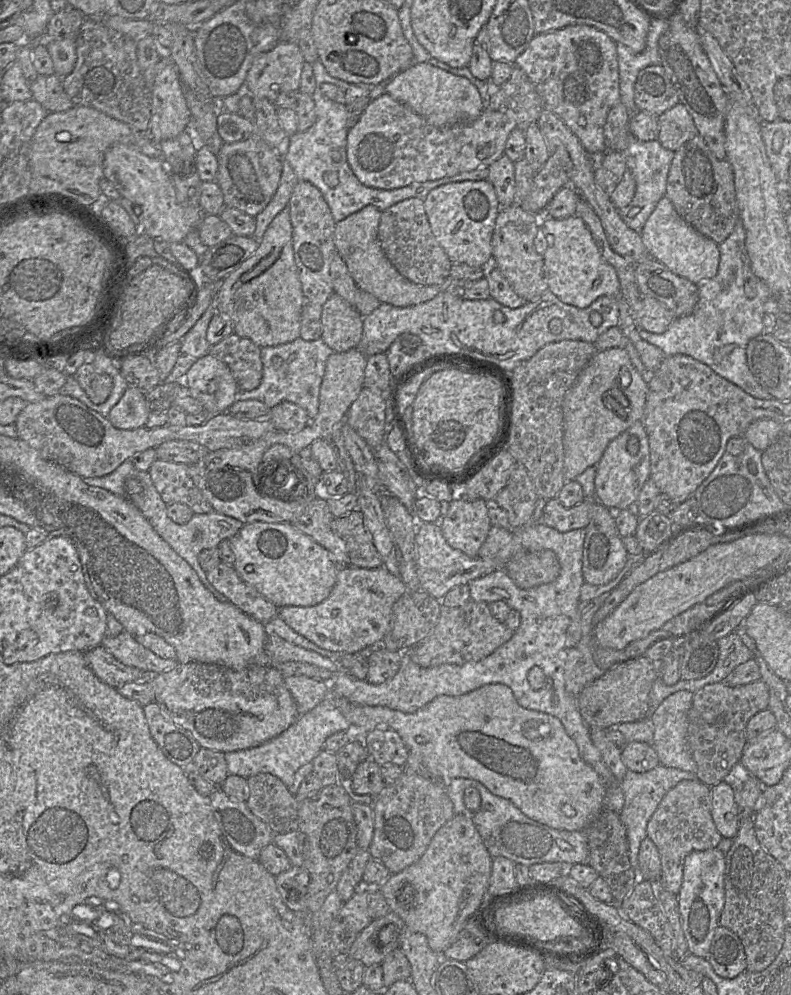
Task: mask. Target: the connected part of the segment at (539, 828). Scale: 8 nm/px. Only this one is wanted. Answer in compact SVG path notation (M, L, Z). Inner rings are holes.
M455 778L445 784L448 797L450 798L450 800L453 799L451 800L453 803L453 811L455 811L455 808L457 808L457 811L461 809L466 809L464 804L464 791L470 786L475 787L479 791L481 796L481 805L479 810L470 814L473 823L492 858L495 858L497 856L503 856L505 858L510 859L515 864L523 864L526 866L545 862L559 862L565 864L566 867L571 866L573 864L588 864L588 844L587 838L585 837L583 831L557 830L547 825L541 824L537 821L534 821L527 817L525 814L523 814L510 800L494 795L482 783L477 780ZM558 840L567 843L569 845L569 848L561 848L558 844Z

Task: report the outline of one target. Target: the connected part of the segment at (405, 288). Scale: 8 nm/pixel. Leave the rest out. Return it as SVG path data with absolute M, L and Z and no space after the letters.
M368 205L335 224L334 243L336 251L344 260L352 279L359 289L372 294L381 303L391 304L396 307L408 307L433 299L442 290L442 286L423 286L409 281L395 269L384 254L378 239L381 214L382 212L375 206Z

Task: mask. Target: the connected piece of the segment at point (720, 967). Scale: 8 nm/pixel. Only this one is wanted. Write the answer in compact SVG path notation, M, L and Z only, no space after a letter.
M719 925L714 933L708 961L716 974L732 979L746 970L746 957L739 937L730 929Z

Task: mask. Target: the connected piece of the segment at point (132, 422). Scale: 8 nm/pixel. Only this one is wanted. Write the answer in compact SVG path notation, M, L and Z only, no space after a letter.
M129 385L107 418L117 429L131 430L144 427L150 412L145 392Z

